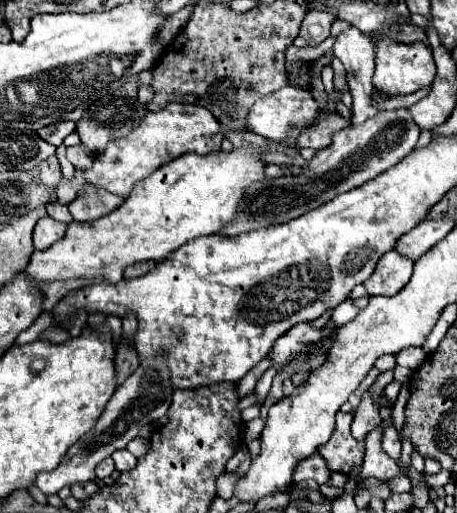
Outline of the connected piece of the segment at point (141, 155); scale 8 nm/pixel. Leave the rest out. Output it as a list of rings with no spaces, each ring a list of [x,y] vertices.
[[[170,103],[158,113],[148,113],[144,117],[142,125],[138,125],[138,129],[134,129],[130,135],[120,137],[120,141],[110,141],[110,145],[106,145],[104,153],[100,153],[94,159],[94,165],[90,169],[86,169],[86,171],[76,169],[72,179],[60,179],[60,185],[56,185],[56,199],[62,205],[70,205],[74,201],[74,197],[78,197],[78,193],[86,185],[106,189],[106,191],[126,199],[130,195],[134,183],[148,177],[160,165],[184,155],[188,151],[214,153],[220,149],[222,139],[224,139],[224,135],[220,131],[220,125],[208,109],[202,109],[202,107],[190,105],[190,103]]]

